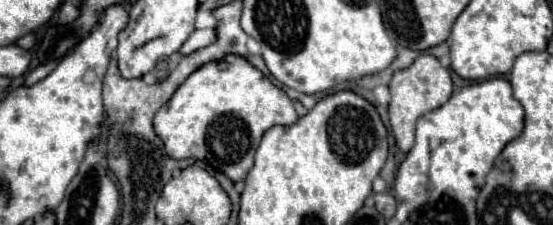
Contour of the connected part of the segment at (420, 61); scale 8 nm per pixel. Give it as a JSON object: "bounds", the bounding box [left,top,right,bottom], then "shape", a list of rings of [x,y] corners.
{"bounds":[390,54,452,152],"shape":[[[422,54],[420,58],[414,60],[414,64],[406,70],[400,70],[394,74],[390,82],[390,126],[392,126],[392,136],[402,152],[408,152],[414,142],[414,130],[416,130],[416,120],[424,116],[428,110],[436,110],[436,106],[442,106],[448,102],[452,94],[452,80],[450,72],[442,68],[438,58],[430,54]]]}

